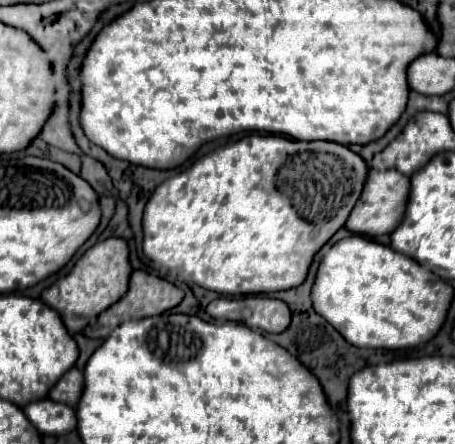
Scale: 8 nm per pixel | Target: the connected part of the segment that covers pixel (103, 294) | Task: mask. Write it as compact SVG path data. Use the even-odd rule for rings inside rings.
M116 237L100 241L76 261L74 269L66 277L58 279L52 287L48 287L42 293L42 301L60 313L66 329L72 335L80 333L90 323L92 317L96 317L98 313L102 313L104 309L108 309L110 305L114 305L118 299L126 295L130 273L132 273L128 255L130 251L126 241Z

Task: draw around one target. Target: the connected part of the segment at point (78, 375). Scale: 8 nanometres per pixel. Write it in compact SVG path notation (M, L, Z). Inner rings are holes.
M74 367L56 383L56 387L52 387L50 399L74 407L78 405L78 393L82 393L82 371Z

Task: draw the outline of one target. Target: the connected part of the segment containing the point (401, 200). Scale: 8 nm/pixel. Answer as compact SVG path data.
M370 169L370 175L366 179L366 189L362 191L360 201L356 203L346 229L350 229L356 235L366 237L380 237L390 235L390 229L398 221L402 221L402 213L406 213L406 193L410 193L410 179L398 171L376 171Z

